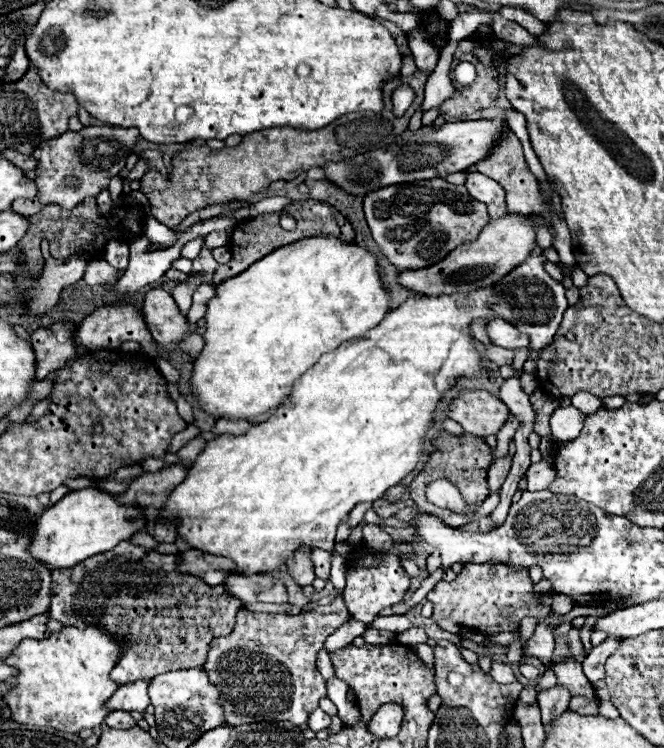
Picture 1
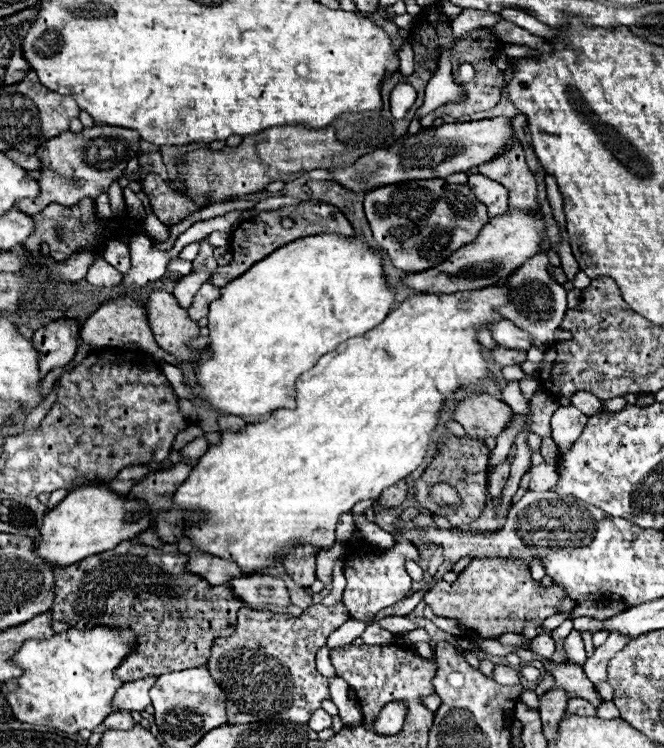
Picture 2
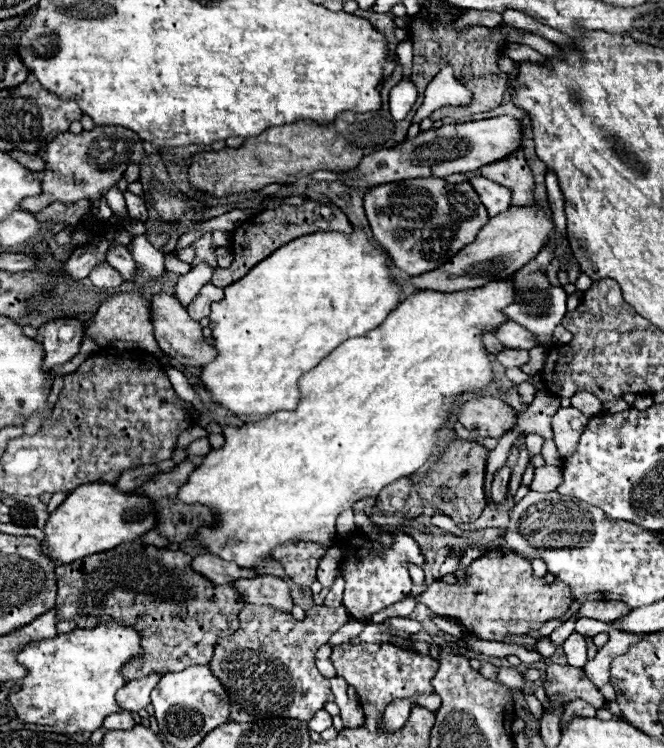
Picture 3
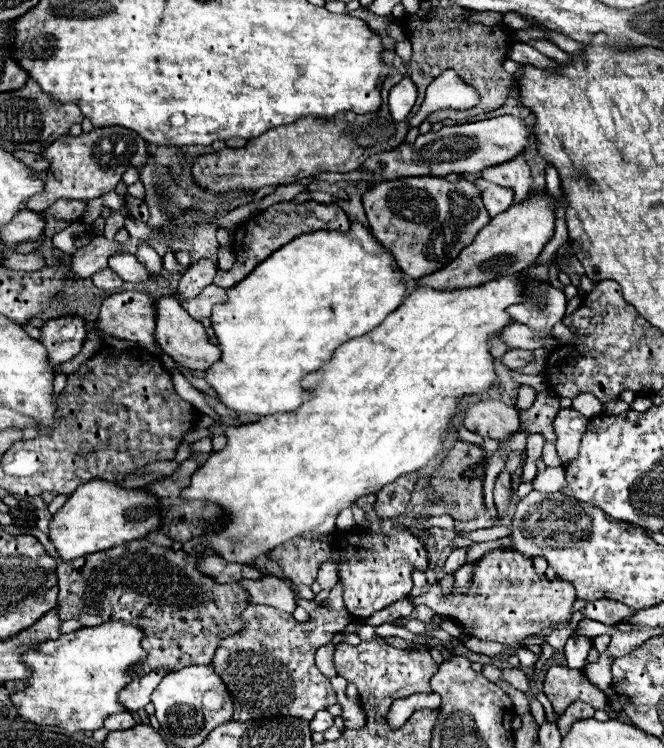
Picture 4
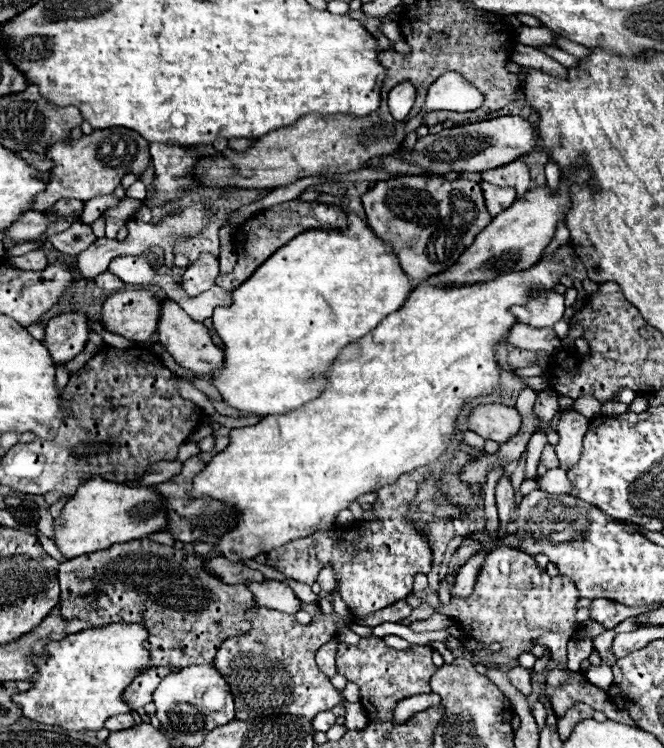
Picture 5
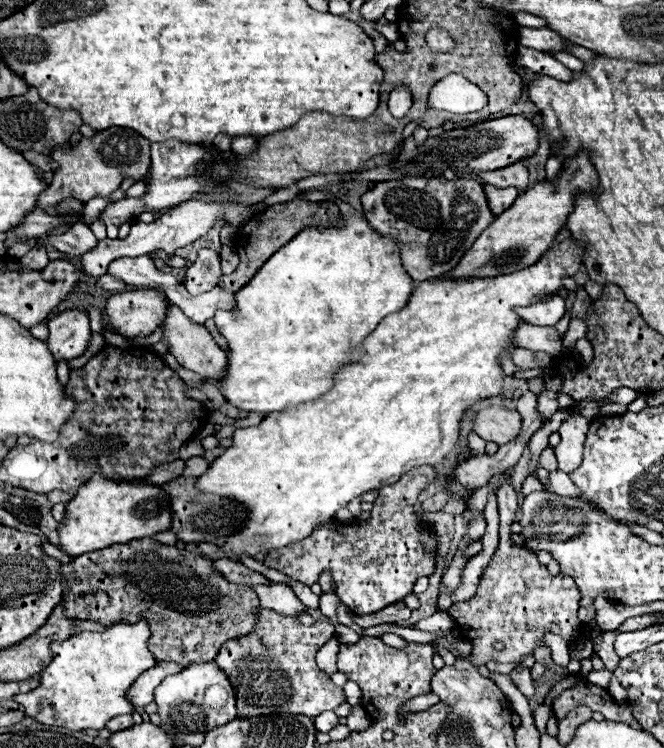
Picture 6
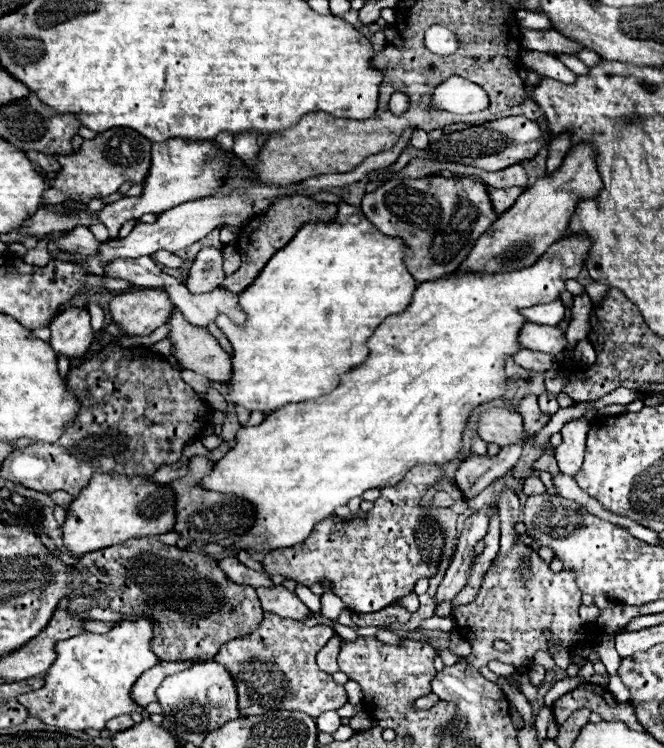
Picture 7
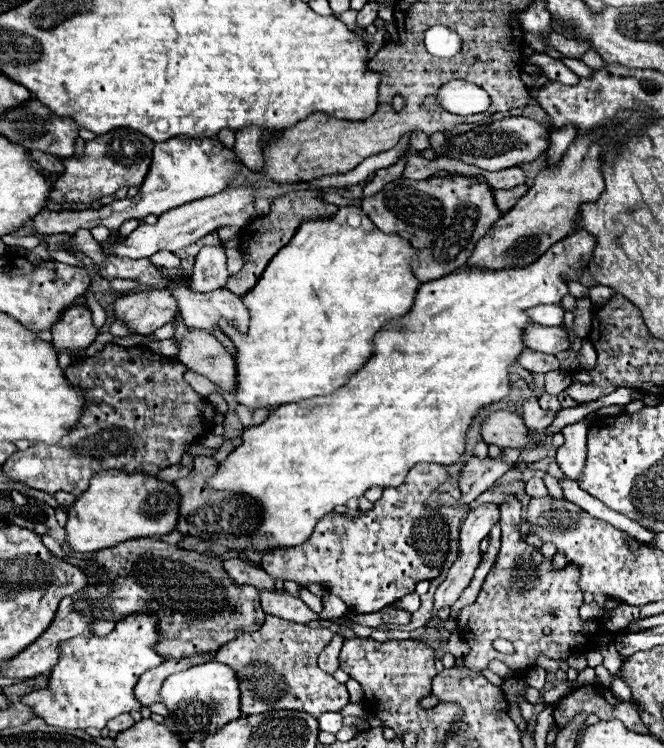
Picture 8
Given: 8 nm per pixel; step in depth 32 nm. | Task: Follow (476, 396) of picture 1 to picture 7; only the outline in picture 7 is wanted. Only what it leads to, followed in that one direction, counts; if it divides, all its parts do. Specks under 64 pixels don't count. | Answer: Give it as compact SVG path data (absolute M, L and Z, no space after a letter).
M494 408L480 416L478 434L484 442L492 442L502 446L524 444L524 426L522 416L518 412L510 412L506 408Z

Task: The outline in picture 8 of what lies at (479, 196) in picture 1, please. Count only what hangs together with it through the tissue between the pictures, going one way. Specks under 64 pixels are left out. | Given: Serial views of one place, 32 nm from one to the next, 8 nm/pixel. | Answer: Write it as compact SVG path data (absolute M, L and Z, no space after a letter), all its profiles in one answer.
M522 184L522 186L516 186L516 188L512 188L512 190L494 190L494 198L496 198L496 202L498 202L498 208L502 210L502 212L508 212L508 210L512 210L514 206L516 206L516 202L528 192L528 184Z

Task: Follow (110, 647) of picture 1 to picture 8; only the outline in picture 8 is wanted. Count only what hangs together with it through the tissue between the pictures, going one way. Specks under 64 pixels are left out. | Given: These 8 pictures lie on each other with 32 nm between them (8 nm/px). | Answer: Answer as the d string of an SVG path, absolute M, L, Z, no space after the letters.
M146 612L132 614L132 616L116 622L116 628L108 636L92 636L88 640L84 636L78 636L72 642L68 640L60 646L62 658L56 664L56 668L50 672L50 686L46 690L30 692L28 696L22 696L22 700L24 700L24 704L32 706L34 714L44 718L46 724L50 724L50 726L68 728L68 730L86 730L86 728L102 730L108 720L112 720L124 712L142 708L142 704L134 696L134 688L146 670L152 670L164 662L164 658L158 656L154 650L156 642L158 642L158 618L154 614L146 614Z

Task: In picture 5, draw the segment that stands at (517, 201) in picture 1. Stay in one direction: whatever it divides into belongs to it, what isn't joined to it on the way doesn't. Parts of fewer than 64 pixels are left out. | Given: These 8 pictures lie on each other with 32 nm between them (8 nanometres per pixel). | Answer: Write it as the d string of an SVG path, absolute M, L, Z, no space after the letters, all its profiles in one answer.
M516 160L512 164L506 164L504 168L494 168L494 170L486 170L480 172L484 182L490 182L494 186L502 186L502 188L516 188L518 198L524 196L530 190L530 172L526 168L526 164L522 160Z

